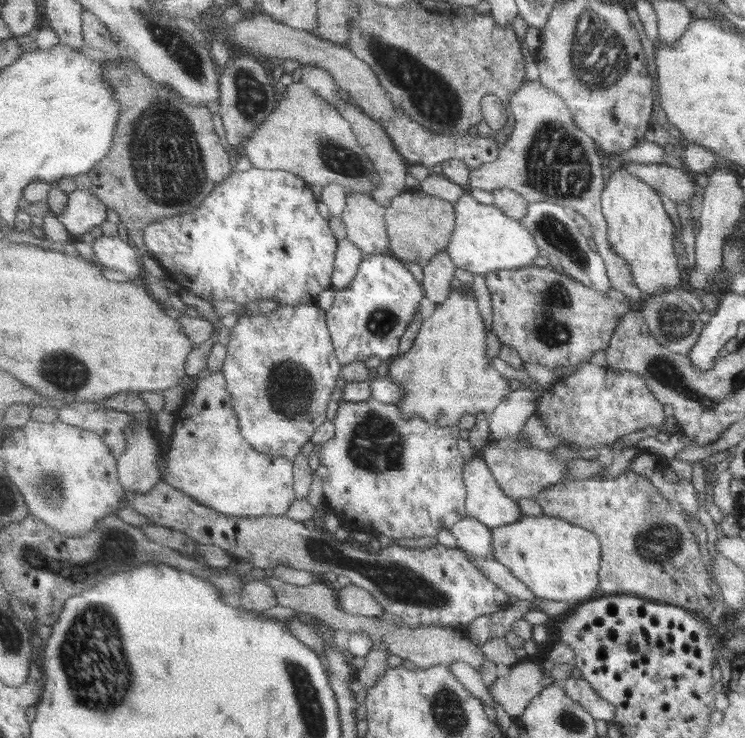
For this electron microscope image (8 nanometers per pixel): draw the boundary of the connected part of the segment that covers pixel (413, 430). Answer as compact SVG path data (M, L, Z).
M373 397L363 402L341 401L335 419L335 428L335 436L321 445L317 474L321 478L330 513L333 514L335 519L339 520L342 526L359 531L372 531L375 534L381 533L393 539L423 538L423 536L437 537L444 529L451 531L452 527L457 525L457 522L468 518L468 511L466 510L468 490L464 482L467 459L463 458L459 448L457 448L457 440L459 440L459 432L461 432L459 426L442 427L427 422L424 418L403 417L403 413L400 413L397 405L381 402Z

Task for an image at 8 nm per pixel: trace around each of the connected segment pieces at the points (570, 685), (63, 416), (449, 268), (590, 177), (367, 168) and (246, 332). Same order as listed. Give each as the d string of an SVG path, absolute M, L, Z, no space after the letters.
M569 677L563 681L562 689L565 695L579 703L594 719L613 720L615 709L613 705L603 699L587 681L580 678Z
M103 402L68 403L58 412L59 420L73 426L95 431L101 435L117 460L125 453L125 449L127 449L125 429L127 429L127 425L131 425L131 421L135 417L133 413L107 408Z
M443 249L429 261L427 267L423 268L422 286L425 296L433 304L444 303L449 299L449 293L452 290L451 280L455 277L455 267L448 249Z
M538 80L522 83L505 106L507 113L513 116L513 129L503 142L499 157L471 171L468 189L480 188L491 192L507 188L527 202L553 202L570 213L578 212L591 227L594 249L605 264L610 288L625 295L629 310L638 310L643 294L633 283L627 261L611 249L606 237L606 222L600 210L600 194L604 185L601 168L606 156L575 125L563 99Z
M299 80L281 90L279 106L242 149L253 167L293 172L311 186L341 184L349 192L371 195L381 184L381 173L367 153L340 111Z
M279 304L270 312L263 311L255 316L242 314L230 331L223 372L245 439L257 451L296 462L301 448L312 440L317 427L327 421L327 406L337 380L342 377L342 367L333 346L325 310L317 304Z

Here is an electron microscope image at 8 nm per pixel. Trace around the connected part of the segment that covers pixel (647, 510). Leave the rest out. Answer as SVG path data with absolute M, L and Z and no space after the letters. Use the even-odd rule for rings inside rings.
M626 471L611 480L605 480L601 478L589 478L580 479L577 482L559 482L557 484L551 484L545 487L540 492L535 494L535 501L541 507L542 515L559 518L560 520L569 522L574 526L589 530L600 545L600 562L598 565L598 585L596 595L607 596L607 595L633 595L637 598L643 598L648 601L655 601L657 603L669 604L671 606L679 606L683 610L701 610L703 606L707 606L711 600L711 590L708 584L708 574L706 568L702 563L700 553L698 552L698 545L696 538L687 529L685 520L688 518L683 512L677 507L672 507L672 503L664 500L658 493L655 487L653 487L647 478L639 474L635 474L631 471Z

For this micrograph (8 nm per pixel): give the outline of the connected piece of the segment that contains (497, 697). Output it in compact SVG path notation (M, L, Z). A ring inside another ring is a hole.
M516 662L509 668L507 676L493 680L489 686L489 695L514 719L523 713L537 692L551 682L553 680L537 664Z

